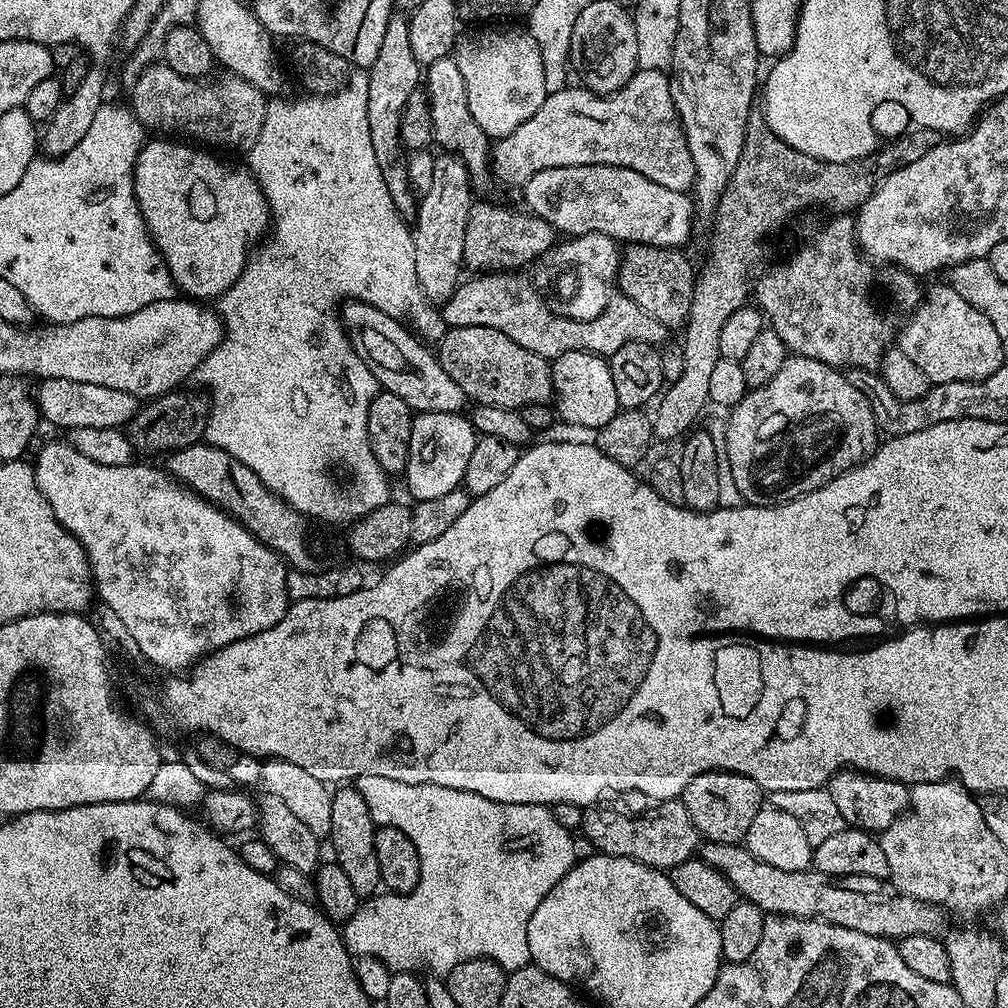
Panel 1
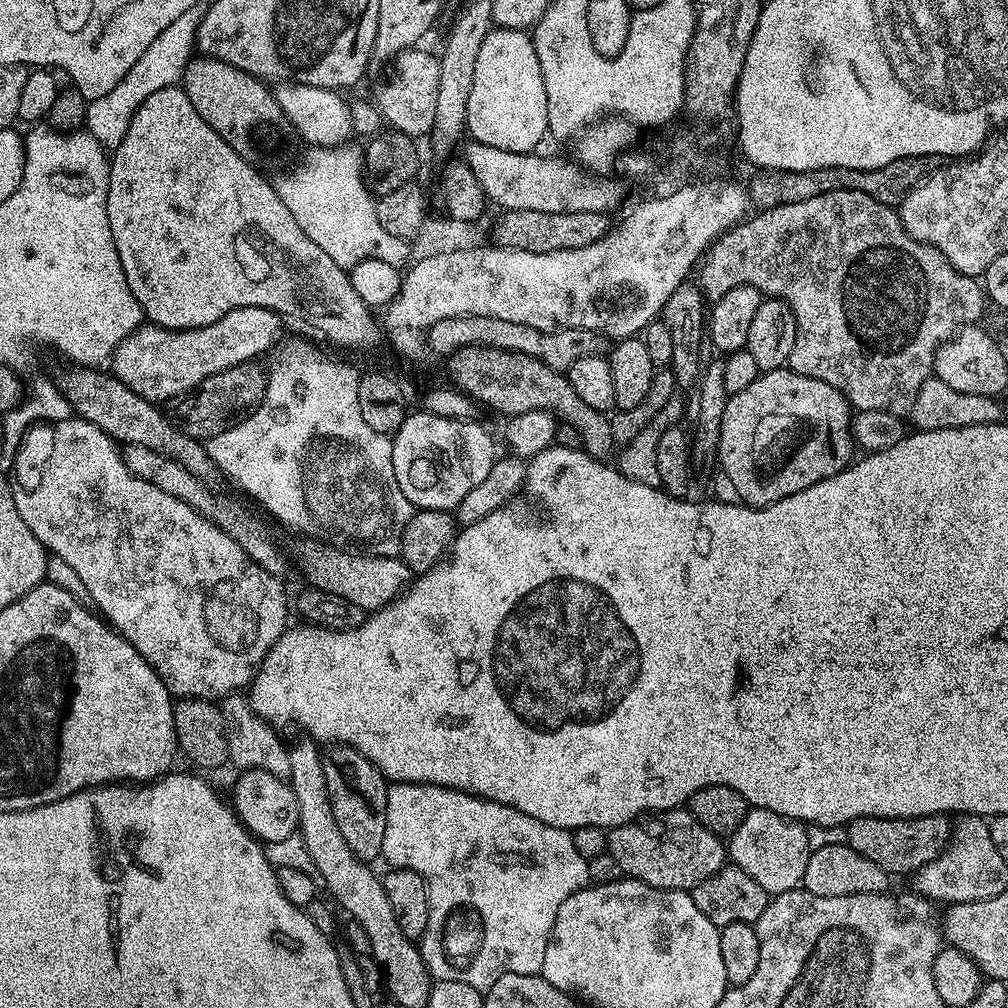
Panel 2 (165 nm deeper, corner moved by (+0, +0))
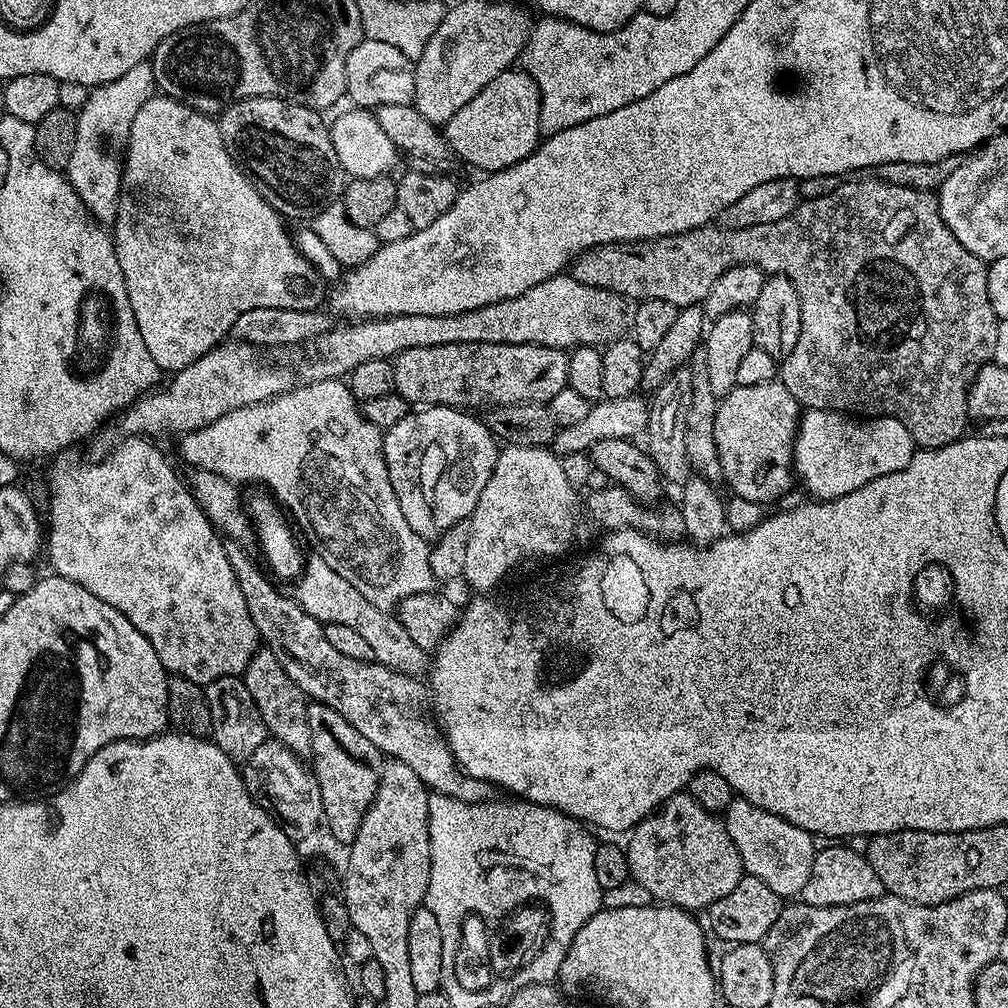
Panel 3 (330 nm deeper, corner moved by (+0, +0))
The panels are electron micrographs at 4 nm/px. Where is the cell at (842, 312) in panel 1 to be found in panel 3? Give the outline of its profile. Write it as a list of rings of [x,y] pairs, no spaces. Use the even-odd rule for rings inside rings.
[[[848,178],[837,186],[834,190],[830,190],[830,194],[819,196],[813,200],[801,199],[793,212],[786,218],[778,218],[778,222],[762,222],[762,226],[746,226],[745,228],[722,228],[719,226],[705,226],[703,228],[695,228],[689,232],[682,234],[674,234],[673,236],[660,236],[656,240],[625,240],[623,242],[613,242],[611,244],[599,244],[597,248],[588,248],[585,252],[580,253],[575,257],[570,264],[570,274],[579,284],[590,284],[595,288],[609,288],[610,291],[616,292],[621,298],[627,298],[632,302],[642,300],[661,300],[662,302],[670,302],[676,309],[682,309],[690,304],[700,304],[706,298],[706,294],[710,294],[710,286],[714,286],[714,282],[718,282],[718,278],[722,278],[722,274],[726,274],[726,270],[730,270],[735,264],[753,264],[761,268],[768,276],[782,276],[790,278],[794,282],[794,286],[798,290],[798,302],[800,303],[800,333],[798,334],[798,342],[794,346],[794,350],[790,350],[790,354],[784,357],[778,368],[778,379],[780,383],[786,386],[786,390],[790,390],[790,394],[794,394],[794,398],[805,409],[809,408],[824,408],[827,412],[843,412],[845,414],[855,414],[860,418],[875,418],[877,416],[889,416],[898,422],[902,422],[902,426],[906,426],[906,430],[910,430],[912,435],[913,445],[919,446],[921,449],[926,448],[941,448],[950,442],[961,439],[965,435],[964,427],[970,424],[968,414],[968,386],[976,376],[976,372],[983,364],[989,363],[995,357],[996,343],[998,342],[998,321],[994,310],[990,306],[990,294],[988,293],[988,264],[980,260],[974,254],[970,254],[970,250],[966,250],[958,242],[958,238],[954,238],[954,234],[950,234],[950,226],[946,226],[946,222],[942,222],[942,214],[940,213],[940,202],[935,191],[923,192],[922,190],[914,190],[906,186],[894,186],[890,182],[882,182],[875,178],[869,180],[852,180],[856,178]]]

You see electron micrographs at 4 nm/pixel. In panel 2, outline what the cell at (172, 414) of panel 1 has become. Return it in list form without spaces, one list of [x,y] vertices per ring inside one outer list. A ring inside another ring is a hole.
[[[260,362],[230,366],[230,370],[210,374],[210,378],[198,382],[198,386],[194,386],[189,392],[183,392],[175,401],[175,423],[179,424],[188,436],[206,442],[226,430],[235,428],[251,415],[264,400],[267,385],[268,373],[265,365],[260,365]]]

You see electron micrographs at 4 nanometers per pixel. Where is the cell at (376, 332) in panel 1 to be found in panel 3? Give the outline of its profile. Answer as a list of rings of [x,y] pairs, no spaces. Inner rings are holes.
[[[157,94],[144,103],[142,110],[138,110],[138,115],[134,118],[128,131],[126,147],[128,147],[128,153],[122,156],[120,201],[116,207],[116,219],[111,225],[110,235],[112,245],[118,256],[118,266],[122,266],[122,274],[126,282],[126,294],[130,298],[130,310],[134,310],[134,322],[138,322],[138,331],[142,334],[142,342],[146,342],[146,350],[150,350],[150,358],[154,358],[157,369],[161,373],[175,374],[181,372],[186,366],[190,366],[198,358],[202,358],[235,329],[238,318],[242,314],[246,314],[246,310],[319,305],[318,302],[323,298],[324,287],[326,287],[324,277],[300,253],[293,233],[291,231],[288,233],[288,228],[284,225],[287,224],[285,217],[281,216],[276,209],[266,202],[264,192],[249,179],[245,169],[224,147],[219,123],[213,117],[205,116],[203,112],[198,111],[191,104],[183,104],[177,97]]]

